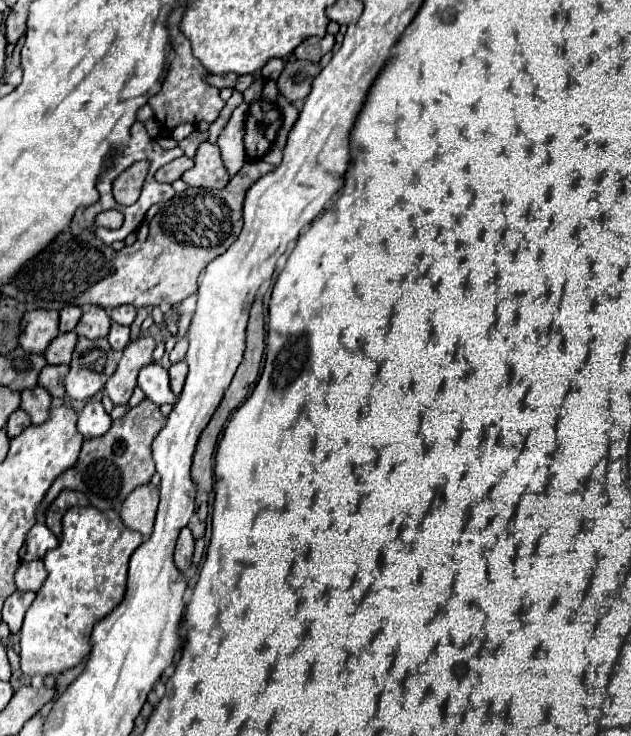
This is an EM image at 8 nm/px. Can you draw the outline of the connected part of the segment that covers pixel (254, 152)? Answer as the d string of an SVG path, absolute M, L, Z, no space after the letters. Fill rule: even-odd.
M266 100L250 104L246 116L246 134L244 134L244 146L248 158L260 160L272 148L280 126L282 126L282 114L274 104Z

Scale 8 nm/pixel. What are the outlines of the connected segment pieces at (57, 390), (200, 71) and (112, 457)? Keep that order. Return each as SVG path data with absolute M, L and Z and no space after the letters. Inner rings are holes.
M44 366L44 370L40 372L38 384L42 388L46 388L52 398L64 398L66 390L64 390L64 374L68 372L68 366Z
M178 6L176 10L172 10L172 12L168 14L166 30L168 30L168 34L170 34L170 40L172 40L172 46L174 46L176 56L174 56L172 62L170 62L170 68L168 68L168 74L166 74L166 78L164 78L164 82L162 82L160 92L148 100L148 104L150 104L152 110L154 110L156 120L158 120L164 128L168 128L168 130L172 130L172 128L176 128L178 124L184 124L184 122L192 122L192 124L198 124L200 120L214 122L214 118L218 118L220 110L224 108L224 100L220 98L220 90L204 82L204 76L206 76L208 72L206 72L204 66L200 64L200 60L196 60L196 58L192 56L190 42L188 42L188 38L180 32L178 22L180 22L184 10L186 10L186 6Z
M142 400L136 408L130 408L122 418L114 420L110 430L104 436L84 440L78 462L54 480L54 484L50 486L50 490L46 492L44 500L36 510L36 520L44 522L46 508L66 488L84 492L90 504L98 510L120 510L126 496L134 488L148 484L152 474L156 472L152 454L150 454L150 444L154 436L164 428L164 422L166 422L166 416L162 416L160 408L154 402Z

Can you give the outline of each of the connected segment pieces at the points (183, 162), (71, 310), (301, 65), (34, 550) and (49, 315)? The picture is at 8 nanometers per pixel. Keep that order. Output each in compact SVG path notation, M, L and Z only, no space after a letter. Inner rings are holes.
M180 156L180 158L176 158L176 160L172 160L172 162L168 162L166 166L162 166L156 174L154 174L154 178L158 180L158 182L174 182L174 180L178 180L186 170L190 170L192 168L192 160L190 158L186 158L186 156Z
M66 306L60 310L60 332L70 332L76 328L76 322L80 320L82 310L76 306Z
M306 60L286 62L286 68L282 70L282 80L278 78L278 88L282 88L280 94L288 102L304 100L310 92L312 80L316 78L316 74L320 74L320 70L322 70L320 64L306 62Z
M34 524L32 530L26 534L26 542L20 550L20 558L22 560L42 560L44 554L56 546L58 546L58 540L46 526Z
M30 310L20 320L18 344L34 354L42 354L52 338L58 334L58 312L56 310Z

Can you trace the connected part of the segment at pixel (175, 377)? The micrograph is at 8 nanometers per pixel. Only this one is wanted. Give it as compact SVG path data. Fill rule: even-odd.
M182 360L182 362L178 362L178 364L172 364L168 372L170 372L170 386L172 386L172 392L178 396L180 390L182 390L182 386L184 386L184 380L186 380L188 366L186 366L186 362Z

